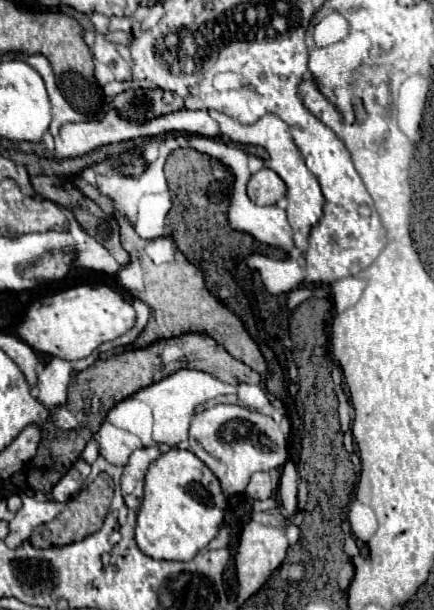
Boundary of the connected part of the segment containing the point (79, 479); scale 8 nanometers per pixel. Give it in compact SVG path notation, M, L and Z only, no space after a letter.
M77 459L77 461L73 463L73 467L65 473L65 477L51 489L49 501L61 503L61 501L67 501L69 497L73 497L75 493L79 493L79 491L83 489L85 481L87 481L89 471L91 471L91 467L89 467L85 461Z

